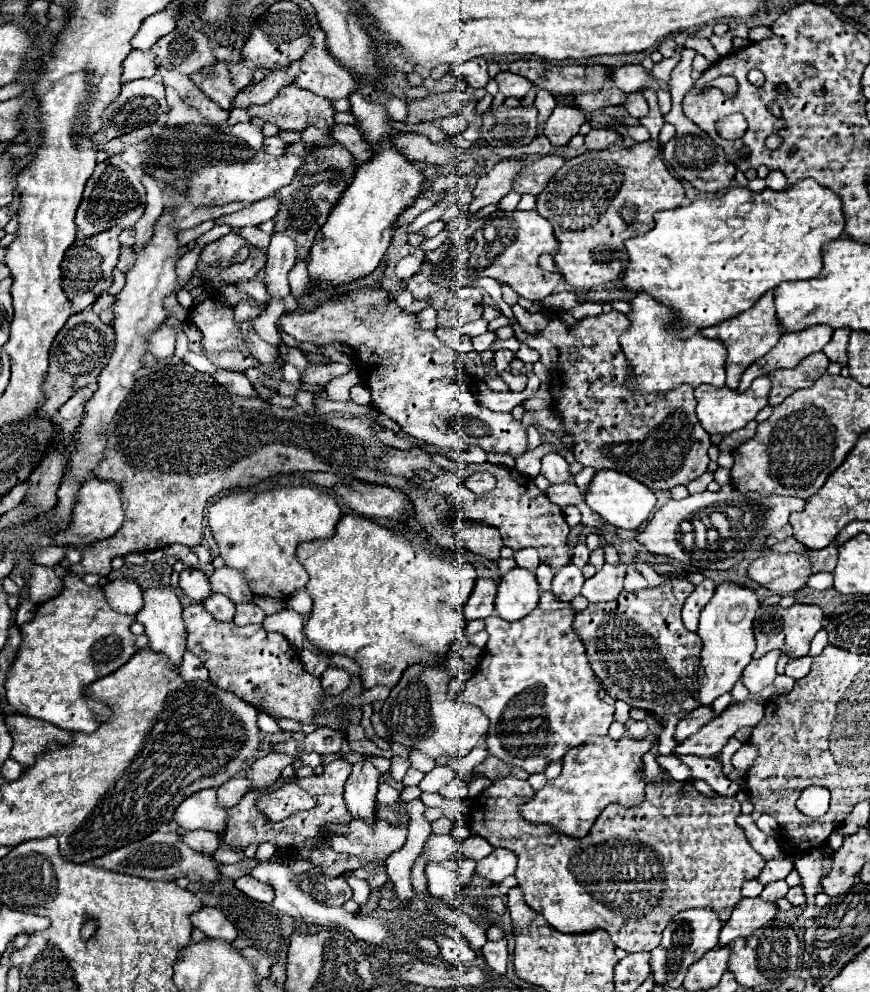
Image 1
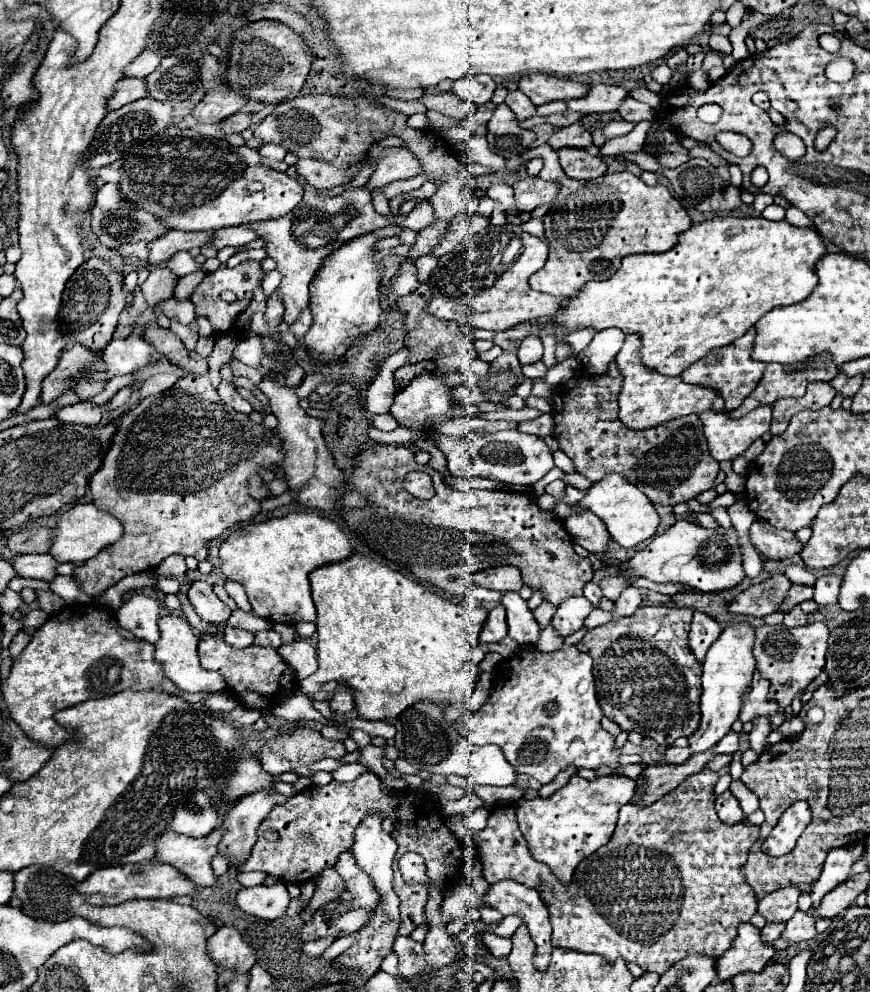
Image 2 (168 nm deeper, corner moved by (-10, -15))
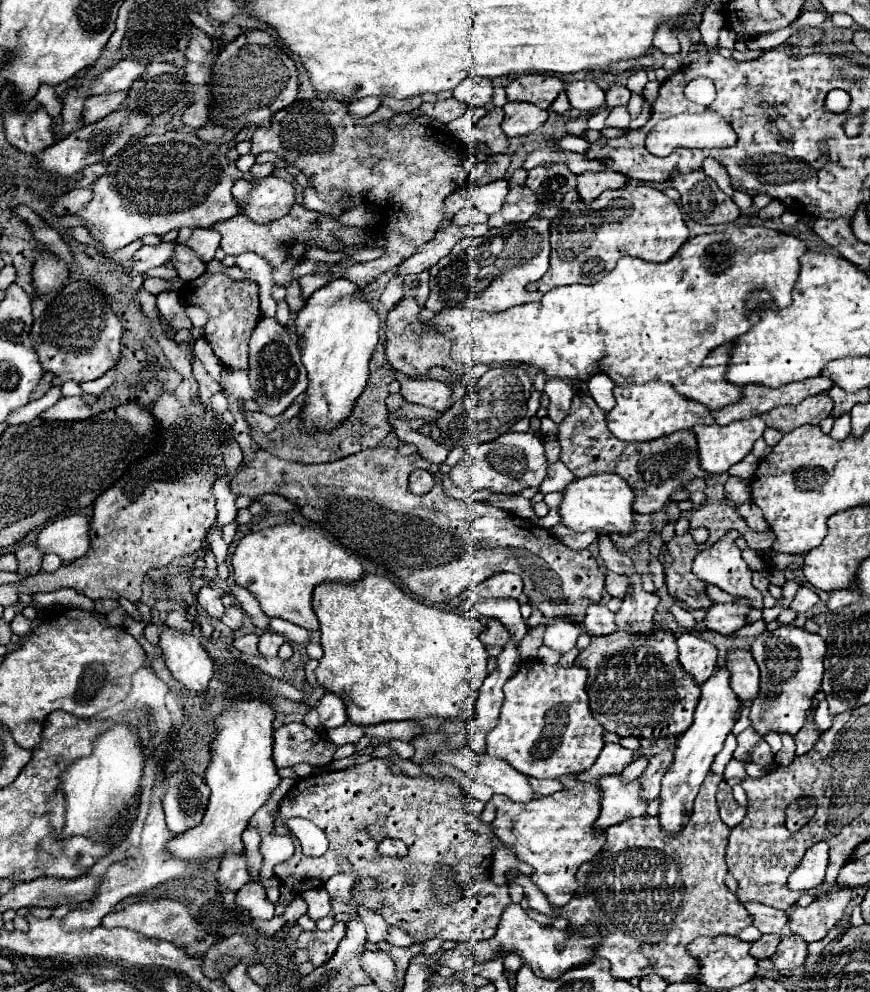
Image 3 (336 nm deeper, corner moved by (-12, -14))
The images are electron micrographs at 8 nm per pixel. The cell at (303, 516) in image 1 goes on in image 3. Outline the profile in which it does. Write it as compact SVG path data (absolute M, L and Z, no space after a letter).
M300 524L264 528L244 536L236 546L232 566L236 584L246 588L258 600L266 616L288 620L310 632L318 632L318 618L312 610L314 588L322 582L354 584L364 576L360 561L345 548Z

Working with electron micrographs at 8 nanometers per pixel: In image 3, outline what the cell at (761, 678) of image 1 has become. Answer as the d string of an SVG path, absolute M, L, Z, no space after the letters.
M734 650L726 656L730 688L742 700L754 700L760 688L760 670L748 650Z

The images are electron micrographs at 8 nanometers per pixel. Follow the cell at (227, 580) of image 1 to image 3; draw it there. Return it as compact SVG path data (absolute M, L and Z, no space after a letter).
M228 606L228 608L224 610L224 614L222 614L222 618L220 618L220 620L222 620L228 628L238 630L238 628L242 626L242 618L244 618L242 608L238 608L238 606Z

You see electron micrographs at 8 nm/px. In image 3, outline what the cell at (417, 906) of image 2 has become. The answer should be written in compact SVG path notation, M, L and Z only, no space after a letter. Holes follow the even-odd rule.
M374 758L370 762L350 766L346 770L338 770L338 772L310 774L308 778L300 778L280 802L279 816L274 821L274 825L284 825L284 836L290 836L293 839L295 850L286 862L280 862L274 866L274 876L292 894L302 894L306 890L322 888L324 882L334 874L356 872L364 878L376 878L374 882L380 882L380 886L384 886L384 890L380 890L380 886L376 886L376 890L364 890L362 894L370 894L370 892L380 894L382 906L374 912L380 914L388 924L404 930L408 936L414 938L414 942L424 942L428 938L462 942L462 940L470 938L470 934L474 932L474 926L476 926L476 936L480 934L480 940L488 940L496 934L504 906L510 906L510 896L508 896L508 886L496 886L490 876L492 856L494 856L492 824L484 824L482 818L470 816L466 810L466 802L468 802L468 792L458 780L454 780L450 776L432 778L432 776L394 774L390 770L388 758ZM296 817L314 822L328 836L330 846L320 858L304 856L299 840L286 827L286 820ZM372 824L382 826L386 832L386 838L402 840L408 846L408 856L404 856L404 858L374 856L374 852L377 852L377 843L368 832L368 826L372 826ZM438 864L450 864L454 868L456 880L462 884L462 890L464 890L464 896L450 906L436 904L434 894L430 892L430 880L434 874L434 866L438 866Z

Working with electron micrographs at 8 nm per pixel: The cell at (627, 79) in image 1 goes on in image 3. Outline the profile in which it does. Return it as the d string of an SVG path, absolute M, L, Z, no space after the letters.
M580 80L566 86L568 102L574 110L580 110L584 114L598 112L598 108L604 106L604 92L598 88L594 80Z

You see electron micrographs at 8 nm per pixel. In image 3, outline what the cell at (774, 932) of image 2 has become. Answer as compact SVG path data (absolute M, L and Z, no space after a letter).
M762 934L750 948L752 958L756 958L756 960L770 958L774 954L778 942L780 942L780 934Z

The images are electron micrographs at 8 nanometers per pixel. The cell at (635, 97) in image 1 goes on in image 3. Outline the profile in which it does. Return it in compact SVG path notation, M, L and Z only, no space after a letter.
M610 84L610 88L606 90L606 104L610 108L616 108L616 106L626 106L630 100L630 90L626 86L620 86L620 84Z

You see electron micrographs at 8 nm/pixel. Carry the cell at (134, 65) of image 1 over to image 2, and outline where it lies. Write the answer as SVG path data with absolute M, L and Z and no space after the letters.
M122 79L116 85L116 91L112 95L112 99L108 99L108 109L120 109L136 99L146 97L146 79Z

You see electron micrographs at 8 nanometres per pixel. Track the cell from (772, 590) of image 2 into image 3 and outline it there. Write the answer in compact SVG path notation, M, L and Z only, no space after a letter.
M740 598L734 604L714 604L704 616L704 626L718 634L734 634L744 626L750 610L752 606L746 598Z

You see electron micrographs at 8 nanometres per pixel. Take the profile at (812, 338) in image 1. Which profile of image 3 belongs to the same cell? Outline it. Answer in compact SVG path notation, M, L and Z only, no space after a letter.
M816 376L808 378L804 382L792 382L788 386L780 388L766 388L766 386L744 386L742 398L736 404L724 406L720 410L714 410L712 416L716 424L724 426L734 420L744 420L752 416L762 416L772 408L786 406L786 404L800 404L808 396L822 394L832 388L832 380Z

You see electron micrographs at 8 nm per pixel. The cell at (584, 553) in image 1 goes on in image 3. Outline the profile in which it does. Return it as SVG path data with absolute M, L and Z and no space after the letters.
M600 602L600 604L594 604L588 608L588 614L586 614L586 620L584 620L584 628L588 632L592 632L594 636L600 636L600 634L612 634L616 632L616 622L614 622L614 614Z

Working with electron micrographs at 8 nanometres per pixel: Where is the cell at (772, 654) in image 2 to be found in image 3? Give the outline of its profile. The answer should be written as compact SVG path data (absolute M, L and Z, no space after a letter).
M780 626L772 632L762 632L756 636L752 644L752 656L760 668L760 692L754 698L750 706L750 726L760 734L766 736L768 732L778 732L778 734L790 734L796 736L798 730L806 722L806 714L812 706L812 698L822 690L822 674L824 674L824 654L826 654L826 642L818 634L810 634L804 628L796 626Z

